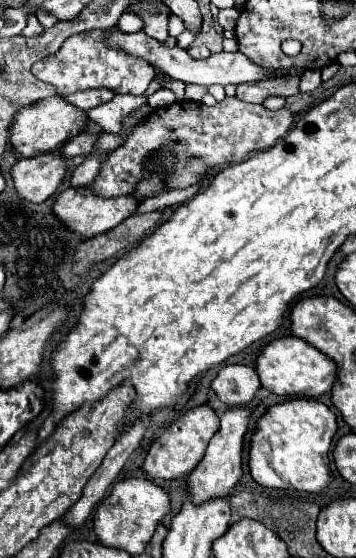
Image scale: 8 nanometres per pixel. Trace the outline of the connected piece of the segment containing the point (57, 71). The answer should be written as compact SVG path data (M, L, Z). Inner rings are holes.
M95 29L69 37L55 55L39 59L33 65L33 75L45 83L51 83L61 97L95 87L113 89L115 93L143 95L155 77L155 69L147 67L147 63L143 63L141 59L131 59L131 55L123 55L121 51L111 51L111 47L103 47L103 43L99 43L99 29Z

